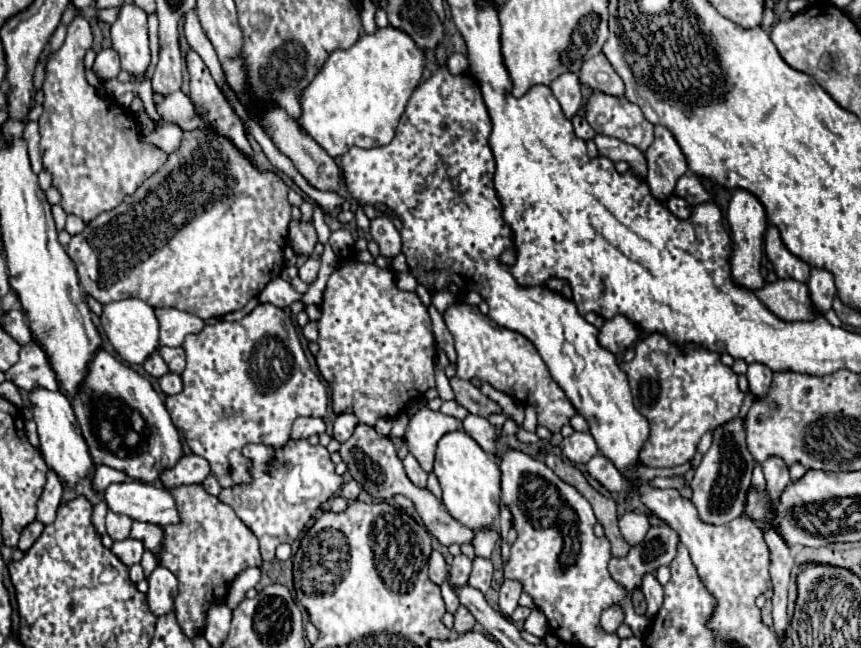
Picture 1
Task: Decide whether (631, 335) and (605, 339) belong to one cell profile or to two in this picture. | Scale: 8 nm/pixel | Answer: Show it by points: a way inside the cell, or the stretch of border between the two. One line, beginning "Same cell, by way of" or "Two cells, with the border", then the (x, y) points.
Same cell, by way of (619, 325)

